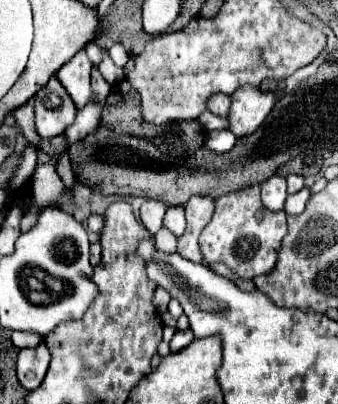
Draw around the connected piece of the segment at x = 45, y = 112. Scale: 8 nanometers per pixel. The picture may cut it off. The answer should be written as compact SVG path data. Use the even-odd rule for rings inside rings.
M52 77L48 85L44 85L36 93L34 99L36 99L34 105L36 131L40 137L48 139L62 135L68 129L68 125L72 125L78 109L56 77Z

